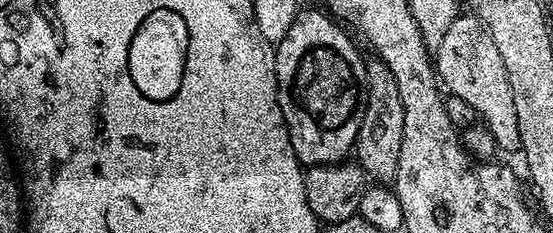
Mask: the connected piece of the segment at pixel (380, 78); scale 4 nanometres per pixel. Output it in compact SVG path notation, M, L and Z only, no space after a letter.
M369 61L367 68L368 99L366 112L362 116L362 128L356 137L354 158L369 179L380 184L388 184L396 177L398 152L402 152L402 124L404 123L402 96L399 95L398 84L390 68L386 68L384 62Z

